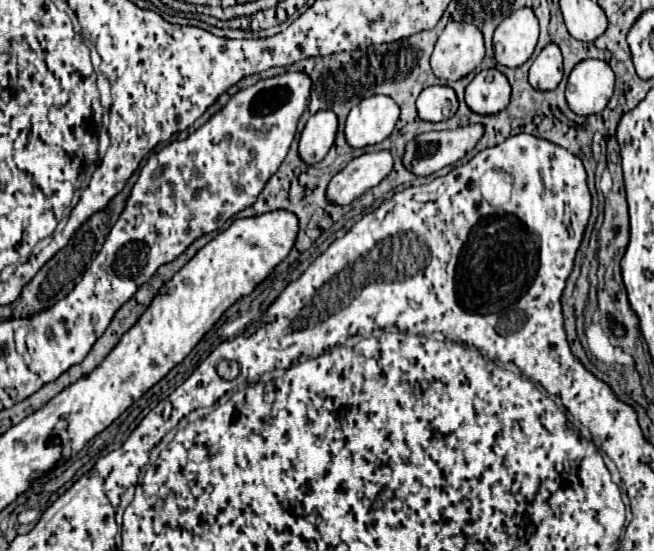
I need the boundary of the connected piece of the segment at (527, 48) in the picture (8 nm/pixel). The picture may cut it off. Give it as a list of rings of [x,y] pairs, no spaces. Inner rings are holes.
[[[523,7],[511,13],[501,25],[495,29],[493,35],[493,49],[495,59],[505,67],[519,67],[523,65],[539,39],[539,21],[533,9]]]

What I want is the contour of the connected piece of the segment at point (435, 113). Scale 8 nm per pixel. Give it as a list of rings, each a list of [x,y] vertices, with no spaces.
[[[449,85],[425,87],[417,97],[417,111],[425,121],[445,121],[457,111],[457,95]]]

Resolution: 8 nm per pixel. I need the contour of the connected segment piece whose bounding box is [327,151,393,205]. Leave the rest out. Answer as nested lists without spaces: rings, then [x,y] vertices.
[[[389,151],[363,153],[353,159],[335,179],[331,179],[327,189],[327,199],[331,203],[347,205],[365,191],[379,185],[393,169],[393,155]]]

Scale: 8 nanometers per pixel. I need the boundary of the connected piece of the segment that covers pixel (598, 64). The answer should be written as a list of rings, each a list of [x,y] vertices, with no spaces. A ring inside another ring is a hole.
[[[583,59],[569,75],[565,97],[571,111],[577,115],[593,115],[607,107],[613,95],[613,85],[615,73],[607,61]]]

